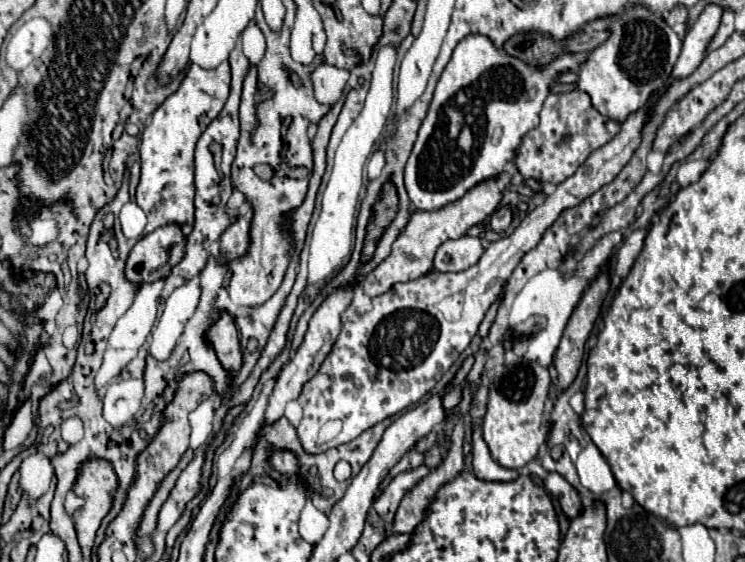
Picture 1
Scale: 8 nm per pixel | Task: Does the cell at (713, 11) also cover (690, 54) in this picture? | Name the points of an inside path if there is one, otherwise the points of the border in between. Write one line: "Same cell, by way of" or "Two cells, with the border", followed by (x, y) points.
Same cell, by way of (695, 45)

